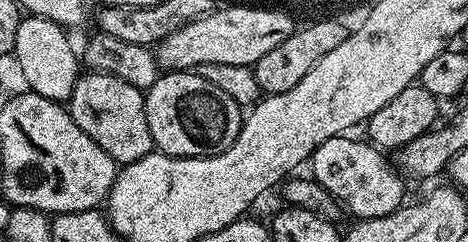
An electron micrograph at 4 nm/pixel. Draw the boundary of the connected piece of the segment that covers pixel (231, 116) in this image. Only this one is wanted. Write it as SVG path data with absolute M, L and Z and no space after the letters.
M198 71L164 72L146 90L143 102L145 115L149 119L149 135L153 135L155 149L170 157L215 157L237 140L239 129L243 125L241 106L209 79L203 78Z

